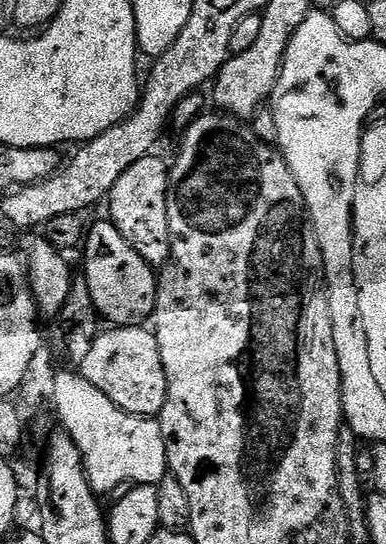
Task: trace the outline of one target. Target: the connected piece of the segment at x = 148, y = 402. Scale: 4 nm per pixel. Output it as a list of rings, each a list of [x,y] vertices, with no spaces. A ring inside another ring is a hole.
[[[132,323],[122,327],[108,328],[108,333],[103,333],[87,349],[83,362],[77,366],[78,372],[101,395],[105,395],[114,405],[121,407],[126,413],[132,413],[138,417],[158,418],[159,412],[165,407],[167,398],[167,380],[165,379],[165,367],[161,363],[161,351],[157,347],[157,339],[150,328],[139,329],[138,324]]]

